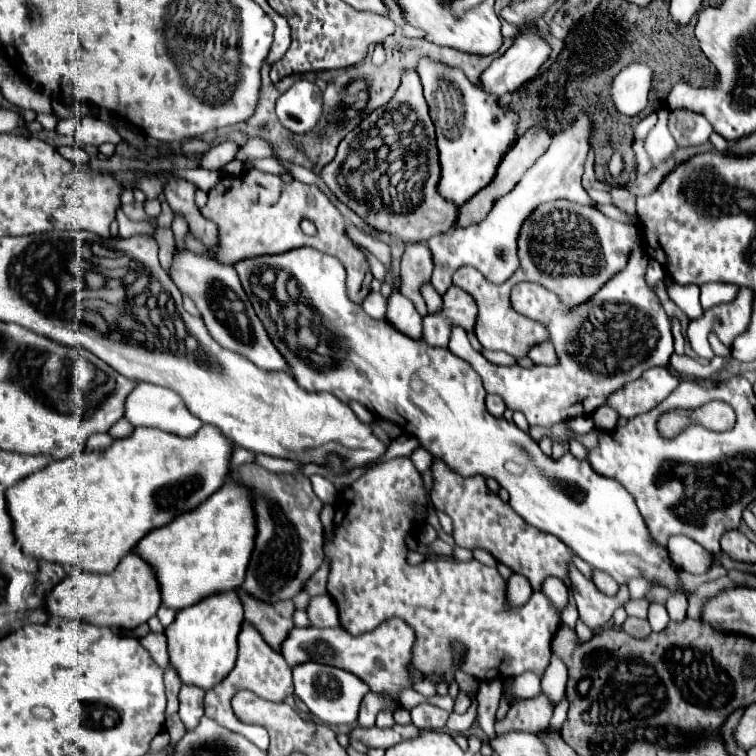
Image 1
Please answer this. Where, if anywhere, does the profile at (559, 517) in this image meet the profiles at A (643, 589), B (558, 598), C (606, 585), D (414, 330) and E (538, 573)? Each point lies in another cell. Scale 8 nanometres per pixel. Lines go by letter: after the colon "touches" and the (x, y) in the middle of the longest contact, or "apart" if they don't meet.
A: touches (640, 578)
B: apart
C: touches (608, 573)
D: touches (401, 331)
E: touches (540, 528)

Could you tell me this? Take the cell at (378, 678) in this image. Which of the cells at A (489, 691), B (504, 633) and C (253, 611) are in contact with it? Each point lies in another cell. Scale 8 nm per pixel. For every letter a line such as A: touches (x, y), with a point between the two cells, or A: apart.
A: apart
B: touches (380, 624)
C: touches (284, 639)

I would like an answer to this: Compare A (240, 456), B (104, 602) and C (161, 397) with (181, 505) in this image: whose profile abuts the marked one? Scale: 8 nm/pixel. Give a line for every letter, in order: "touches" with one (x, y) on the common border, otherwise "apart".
A: touches (231, 457)
B: touches (100, 573)
C: touches (170, 432)

